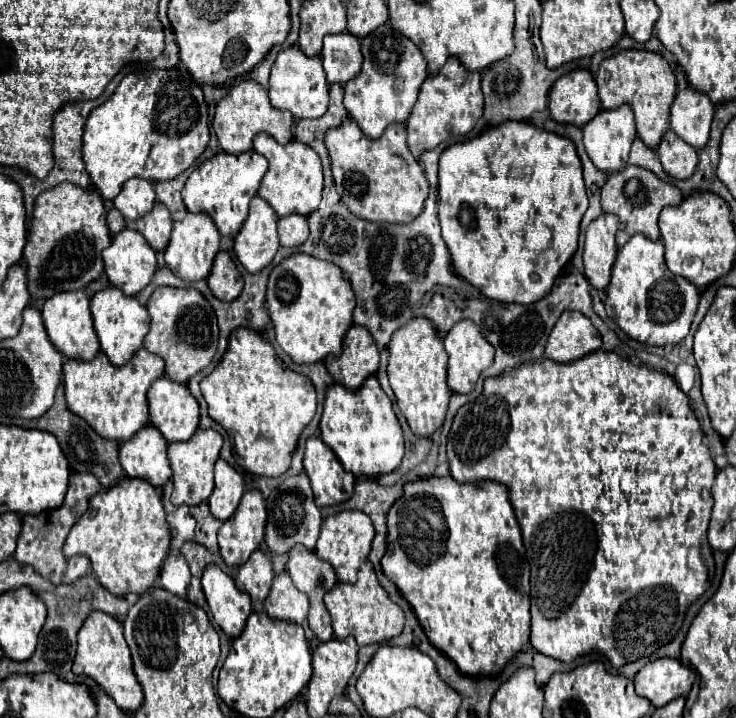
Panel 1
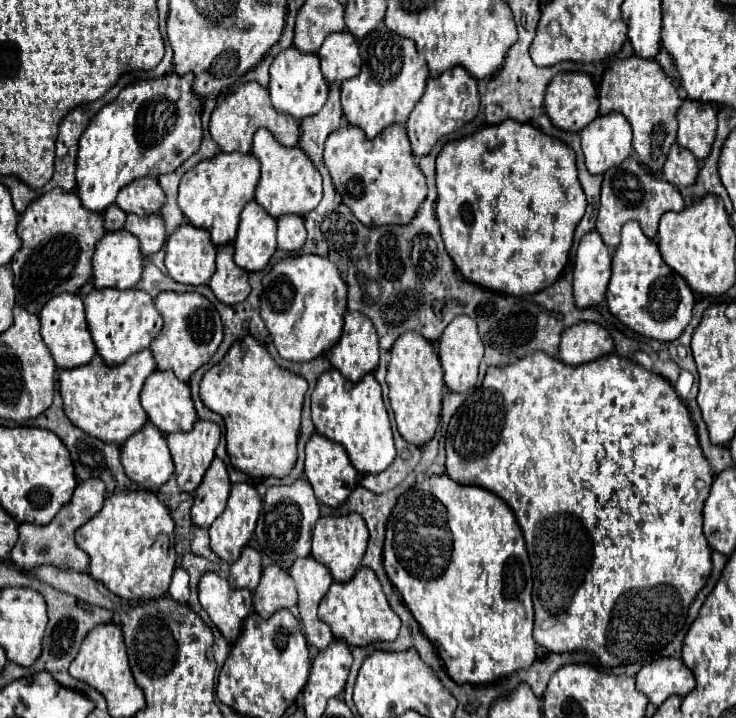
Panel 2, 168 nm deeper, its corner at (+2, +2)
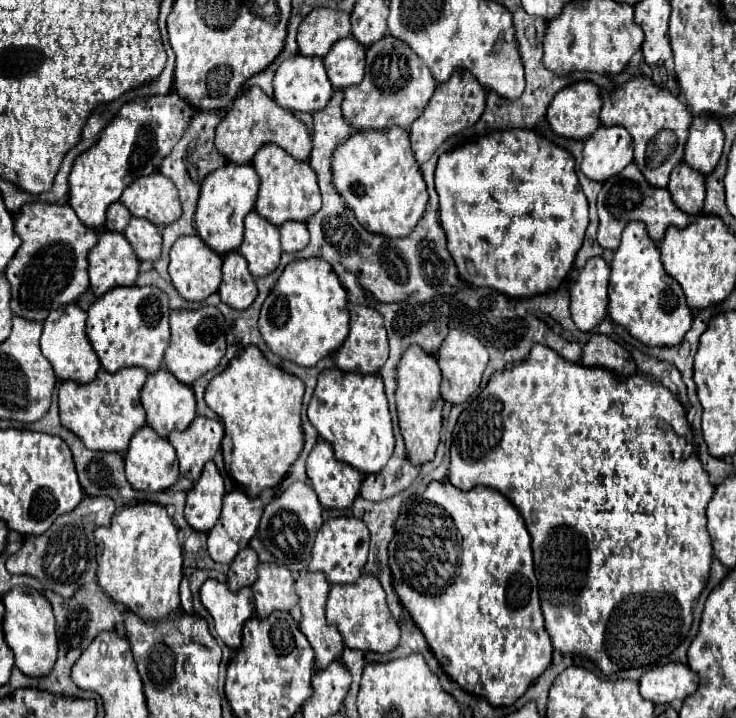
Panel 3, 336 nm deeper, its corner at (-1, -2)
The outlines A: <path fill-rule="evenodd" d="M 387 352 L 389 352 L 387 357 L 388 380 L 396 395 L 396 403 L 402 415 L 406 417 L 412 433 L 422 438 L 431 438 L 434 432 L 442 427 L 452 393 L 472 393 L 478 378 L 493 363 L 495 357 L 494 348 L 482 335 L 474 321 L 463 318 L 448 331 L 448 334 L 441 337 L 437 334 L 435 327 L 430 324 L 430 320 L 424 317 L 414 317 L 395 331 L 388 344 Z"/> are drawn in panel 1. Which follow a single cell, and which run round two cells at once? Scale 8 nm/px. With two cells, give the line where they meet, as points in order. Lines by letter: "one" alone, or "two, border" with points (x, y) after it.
A: two, border (442, 337), (443, 349), (447, 357), (446, 382), (453, 391)

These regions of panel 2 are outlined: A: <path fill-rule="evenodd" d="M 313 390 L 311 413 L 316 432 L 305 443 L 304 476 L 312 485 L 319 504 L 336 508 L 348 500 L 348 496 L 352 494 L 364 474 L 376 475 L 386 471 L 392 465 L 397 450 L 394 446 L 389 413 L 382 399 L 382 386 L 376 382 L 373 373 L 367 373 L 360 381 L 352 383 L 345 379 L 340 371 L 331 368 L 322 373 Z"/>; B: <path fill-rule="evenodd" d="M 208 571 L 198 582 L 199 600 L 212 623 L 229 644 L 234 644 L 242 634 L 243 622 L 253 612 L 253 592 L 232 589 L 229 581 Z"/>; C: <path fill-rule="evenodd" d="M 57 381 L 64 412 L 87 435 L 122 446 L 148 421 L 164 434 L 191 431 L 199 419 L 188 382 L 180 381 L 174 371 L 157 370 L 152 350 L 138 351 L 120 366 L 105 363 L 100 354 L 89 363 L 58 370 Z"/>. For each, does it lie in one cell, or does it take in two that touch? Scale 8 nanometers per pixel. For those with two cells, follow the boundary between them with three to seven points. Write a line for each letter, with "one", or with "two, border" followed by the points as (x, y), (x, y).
A: two, border (316, 432), (340, 444), (347, 453), (353, 468), (360, 476)
B: one
C: two, border (156, 369), (144, 381), (139, 393), (141, 406), (149, 420)

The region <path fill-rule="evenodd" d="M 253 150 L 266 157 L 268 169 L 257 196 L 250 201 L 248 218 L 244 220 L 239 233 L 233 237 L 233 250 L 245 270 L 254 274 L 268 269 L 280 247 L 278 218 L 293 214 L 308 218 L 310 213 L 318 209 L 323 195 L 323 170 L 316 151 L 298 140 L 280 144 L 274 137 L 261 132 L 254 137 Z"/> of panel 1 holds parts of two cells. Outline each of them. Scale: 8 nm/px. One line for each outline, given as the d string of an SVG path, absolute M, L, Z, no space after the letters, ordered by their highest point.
M261 132L254 137L253 150L268 161L268 169L260 183L257 196L270 204L278 218L293 214L308 218L310 213L318 209L323 195L323 170L320 157L314 149L298 140L280 144L274 137Z
M262 197L250 201L248 218L233 237L233 250L247 272L259 273L271 265L280 247L277 222L278 215Z

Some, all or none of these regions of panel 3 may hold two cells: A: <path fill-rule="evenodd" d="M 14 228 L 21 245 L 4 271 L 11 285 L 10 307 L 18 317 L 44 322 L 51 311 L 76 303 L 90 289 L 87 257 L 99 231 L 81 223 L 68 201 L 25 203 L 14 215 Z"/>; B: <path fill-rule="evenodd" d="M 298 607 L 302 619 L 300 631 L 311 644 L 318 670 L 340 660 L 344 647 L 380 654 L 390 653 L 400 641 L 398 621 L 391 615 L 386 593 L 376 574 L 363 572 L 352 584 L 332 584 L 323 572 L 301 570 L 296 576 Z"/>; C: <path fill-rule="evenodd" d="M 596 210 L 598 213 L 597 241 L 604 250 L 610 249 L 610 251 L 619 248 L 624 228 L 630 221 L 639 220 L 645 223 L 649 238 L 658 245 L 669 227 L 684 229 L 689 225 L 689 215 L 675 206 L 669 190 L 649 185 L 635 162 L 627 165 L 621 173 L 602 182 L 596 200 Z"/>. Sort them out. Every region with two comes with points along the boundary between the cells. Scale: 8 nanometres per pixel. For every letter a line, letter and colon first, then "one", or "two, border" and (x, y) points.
A: one
B: two, border (331, 585), (325, 604), (325, 618), (336, 627), (342, 641), (346, 645)
C: one

